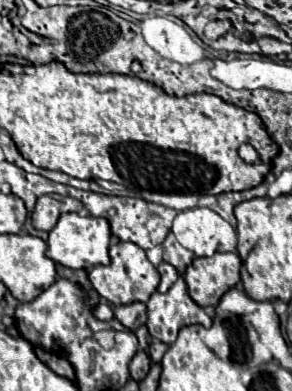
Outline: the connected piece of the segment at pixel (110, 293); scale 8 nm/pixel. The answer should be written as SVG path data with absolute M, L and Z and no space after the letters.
M116 242L110 246L110 258L112 258L112 262L108 266L96 266L88 274L92 286L98 290L98 294L102 298L106 298L108 302L112 302L114 306L130 304L130 302L148 302L150 294L160 284L160 274L146 258L146 252L140 246L136 246L134 242Z

